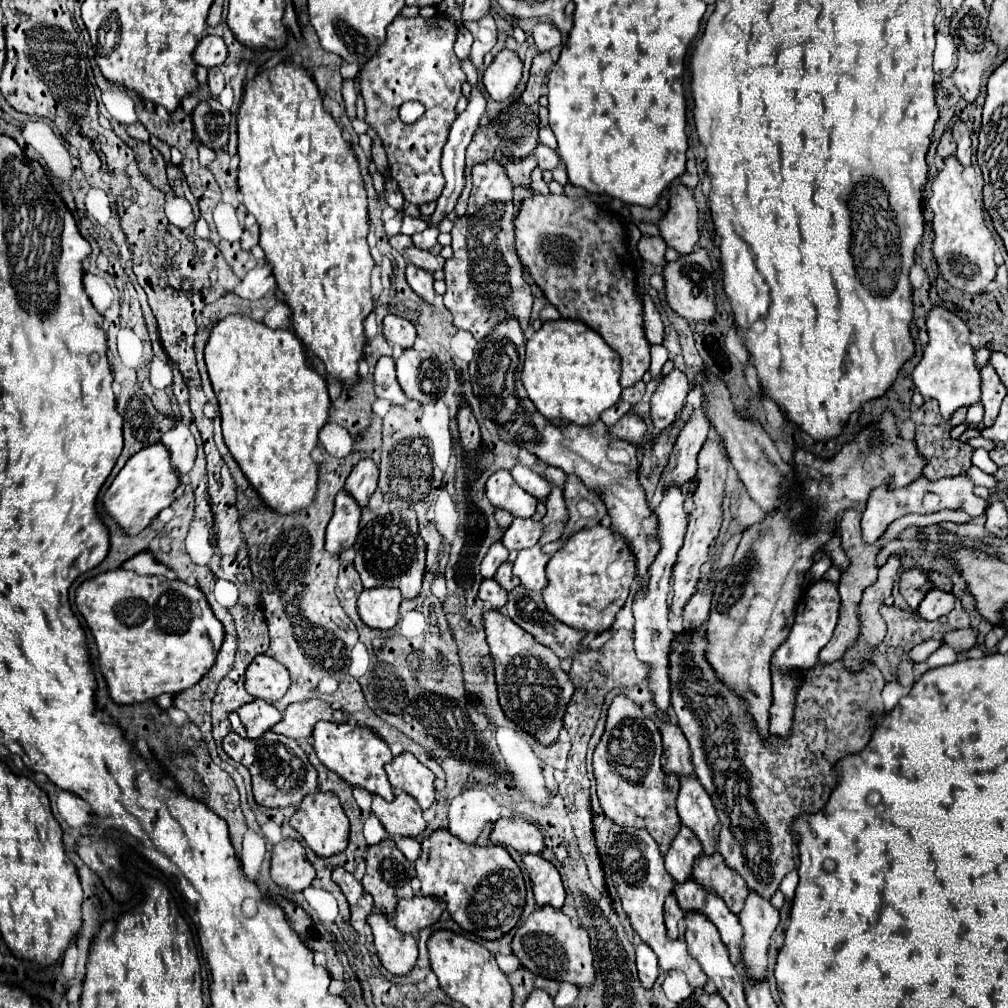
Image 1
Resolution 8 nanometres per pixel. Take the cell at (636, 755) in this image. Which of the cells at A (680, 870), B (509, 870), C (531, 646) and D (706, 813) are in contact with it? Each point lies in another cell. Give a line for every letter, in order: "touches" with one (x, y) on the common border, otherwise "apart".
A: touches (673, 839)
B: apart
C: apart
D: touches (675, 803)

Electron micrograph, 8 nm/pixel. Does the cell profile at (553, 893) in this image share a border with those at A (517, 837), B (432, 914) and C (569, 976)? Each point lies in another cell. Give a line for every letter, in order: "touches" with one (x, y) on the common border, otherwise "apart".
A: touches (532, 853)
B: apart
C: touches (549, 906)

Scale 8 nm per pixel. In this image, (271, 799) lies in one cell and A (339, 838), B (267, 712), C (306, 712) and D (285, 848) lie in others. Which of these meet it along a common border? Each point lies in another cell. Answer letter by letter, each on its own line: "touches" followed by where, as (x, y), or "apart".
A: touches (306, 795)
B: touches (259, 737)
C: touches (285, 735)
D: apart

